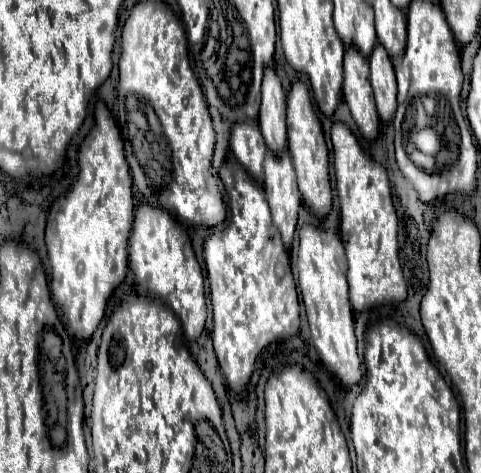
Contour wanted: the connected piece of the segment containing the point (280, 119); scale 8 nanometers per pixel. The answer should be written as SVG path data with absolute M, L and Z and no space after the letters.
M266 68L264 72L258 124L266 146L278 156L286 148L286 94L274 68Z

